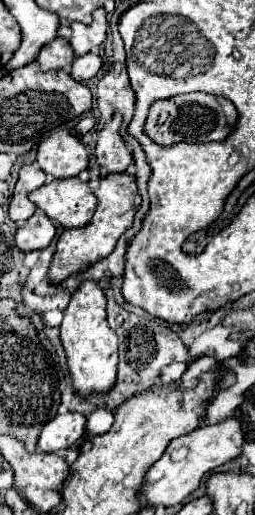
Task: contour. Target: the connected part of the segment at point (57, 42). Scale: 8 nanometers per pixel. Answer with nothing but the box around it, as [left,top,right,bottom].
[37,37,75,71]

